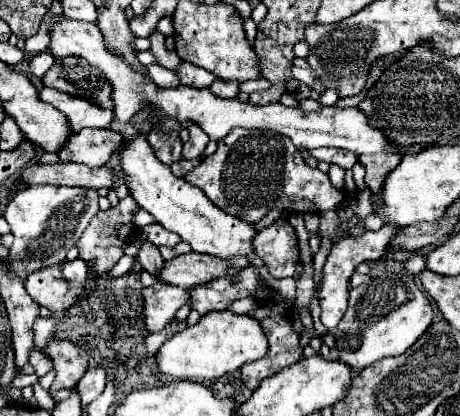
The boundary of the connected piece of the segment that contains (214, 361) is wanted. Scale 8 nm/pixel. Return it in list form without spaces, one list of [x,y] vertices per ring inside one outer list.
[[[230,310],[210,312],[200,318],[198,324],[188,326],[174,334],[168,342],[158,350],[156,362],[162,374],[178,378],[178,380],[212,380],[224,376],[226,372],[234,372],[248,362],[260,360],[268,352],[268,340],[262,332],[262,324],[248,314],[234,314]]]

